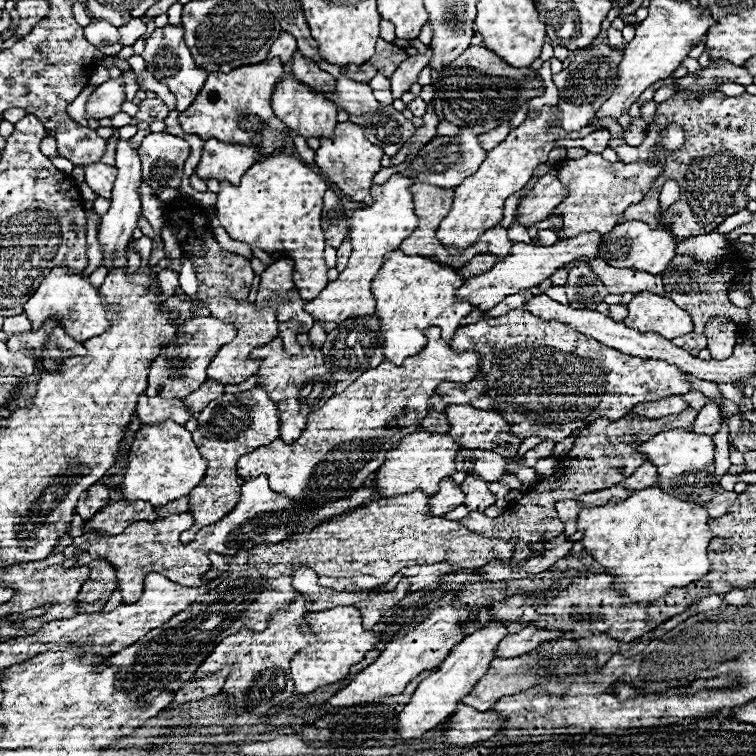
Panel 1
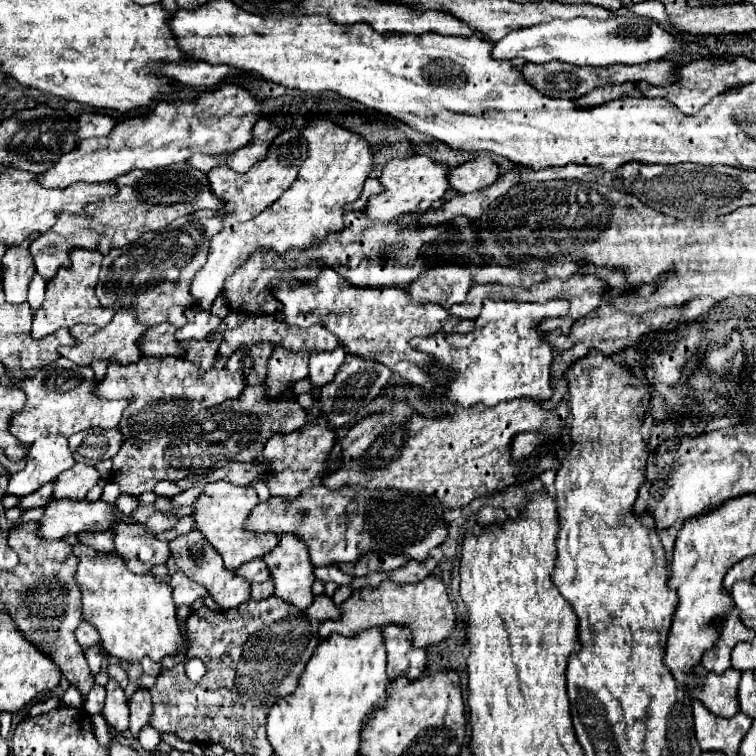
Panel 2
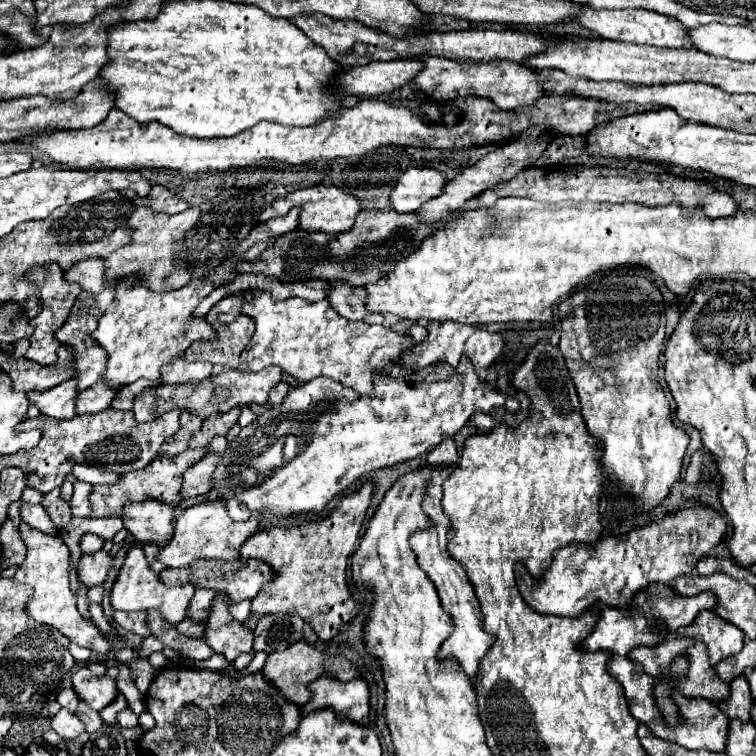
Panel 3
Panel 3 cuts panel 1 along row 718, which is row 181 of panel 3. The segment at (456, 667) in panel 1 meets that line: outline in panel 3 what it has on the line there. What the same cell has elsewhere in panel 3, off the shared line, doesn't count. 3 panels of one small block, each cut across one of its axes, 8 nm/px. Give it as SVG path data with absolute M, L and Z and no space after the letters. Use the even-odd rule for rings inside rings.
M408 168L390 194L394 212L414 212L420 204L442 194L446 174L434 168Z

